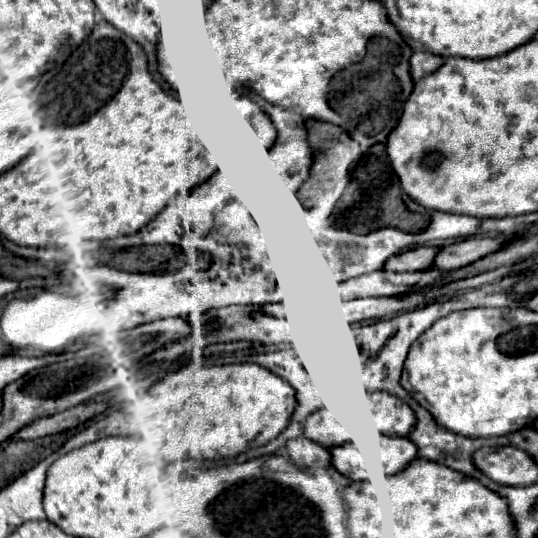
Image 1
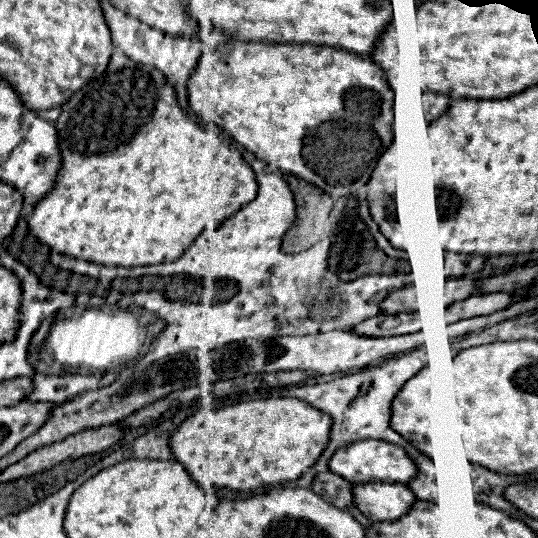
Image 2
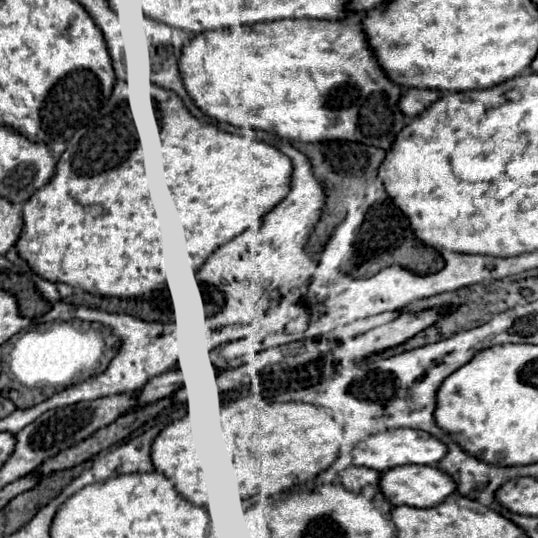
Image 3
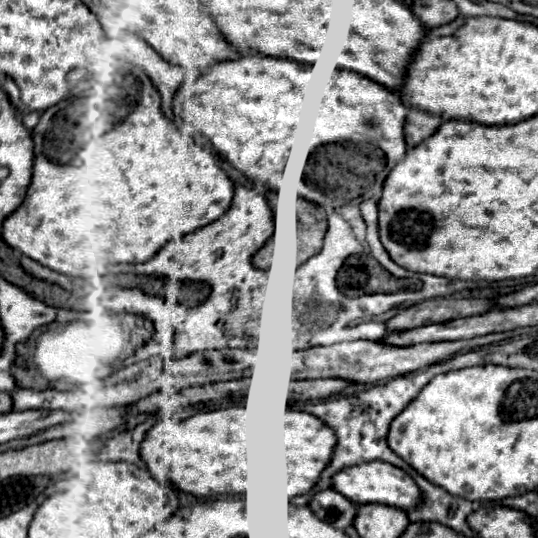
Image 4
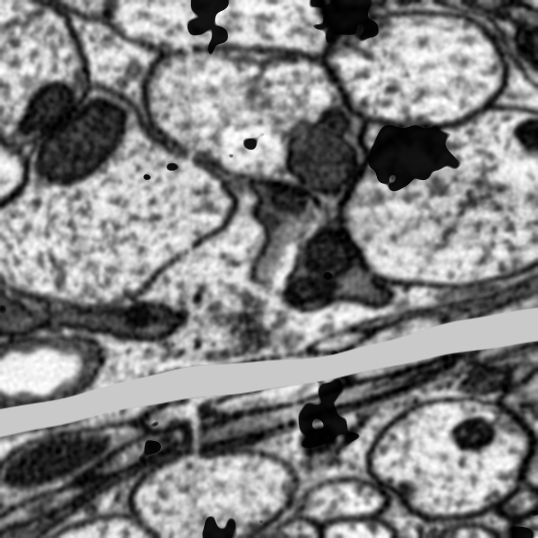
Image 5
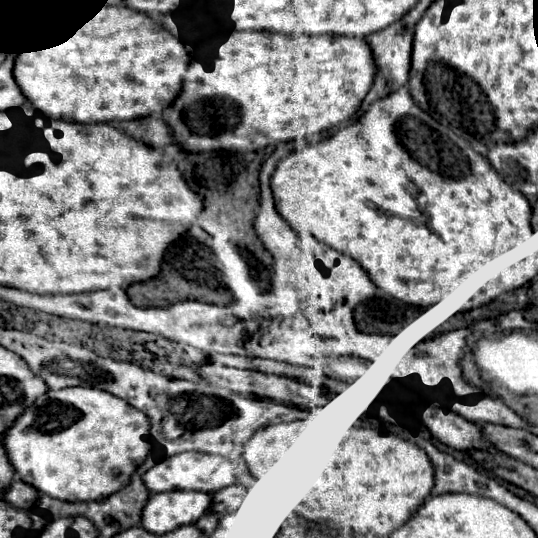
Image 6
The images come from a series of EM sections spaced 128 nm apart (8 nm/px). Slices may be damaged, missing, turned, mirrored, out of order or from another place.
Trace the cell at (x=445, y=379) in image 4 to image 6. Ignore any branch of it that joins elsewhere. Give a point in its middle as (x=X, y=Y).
(x=80, y=445)

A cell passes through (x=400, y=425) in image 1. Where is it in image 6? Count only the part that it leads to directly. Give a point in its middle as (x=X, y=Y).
(x=191, y=471)

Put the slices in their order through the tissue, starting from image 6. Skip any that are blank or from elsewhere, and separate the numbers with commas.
6, 3, 5, 1, 2, 4

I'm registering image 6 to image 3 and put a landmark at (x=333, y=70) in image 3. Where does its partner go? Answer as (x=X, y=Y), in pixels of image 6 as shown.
(x=208, y=92)

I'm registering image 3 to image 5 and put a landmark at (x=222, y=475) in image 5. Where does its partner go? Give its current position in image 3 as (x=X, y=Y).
(x=283, y=421)

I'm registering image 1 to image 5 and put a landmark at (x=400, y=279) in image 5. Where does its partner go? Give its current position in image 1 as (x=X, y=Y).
(x=432, y=210)

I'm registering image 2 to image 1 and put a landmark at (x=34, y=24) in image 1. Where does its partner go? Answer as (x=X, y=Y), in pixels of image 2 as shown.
(x=43, y=63)

